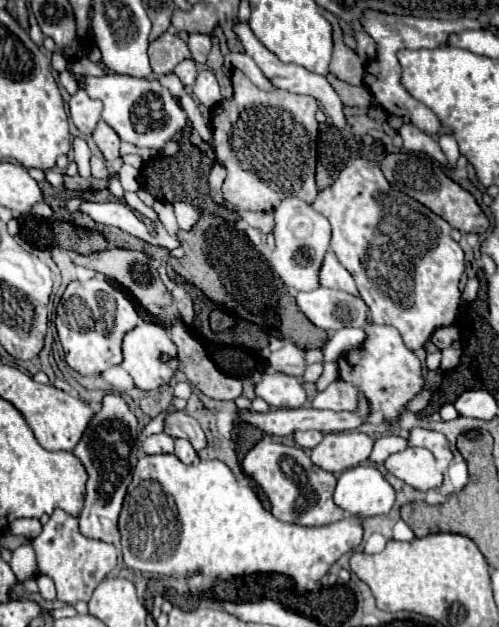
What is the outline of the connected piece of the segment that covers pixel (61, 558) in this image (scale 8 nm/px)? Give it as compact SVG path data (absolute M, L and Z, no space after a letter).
M57 509L43 531L33 539L37 553L37 575L49 575L57 589L57 599L65 605L75 605L77 601L89 601L93 589L101 579L105 579L117 565L117 549L109 543L87 539L79 533L79 523L75 517Z

